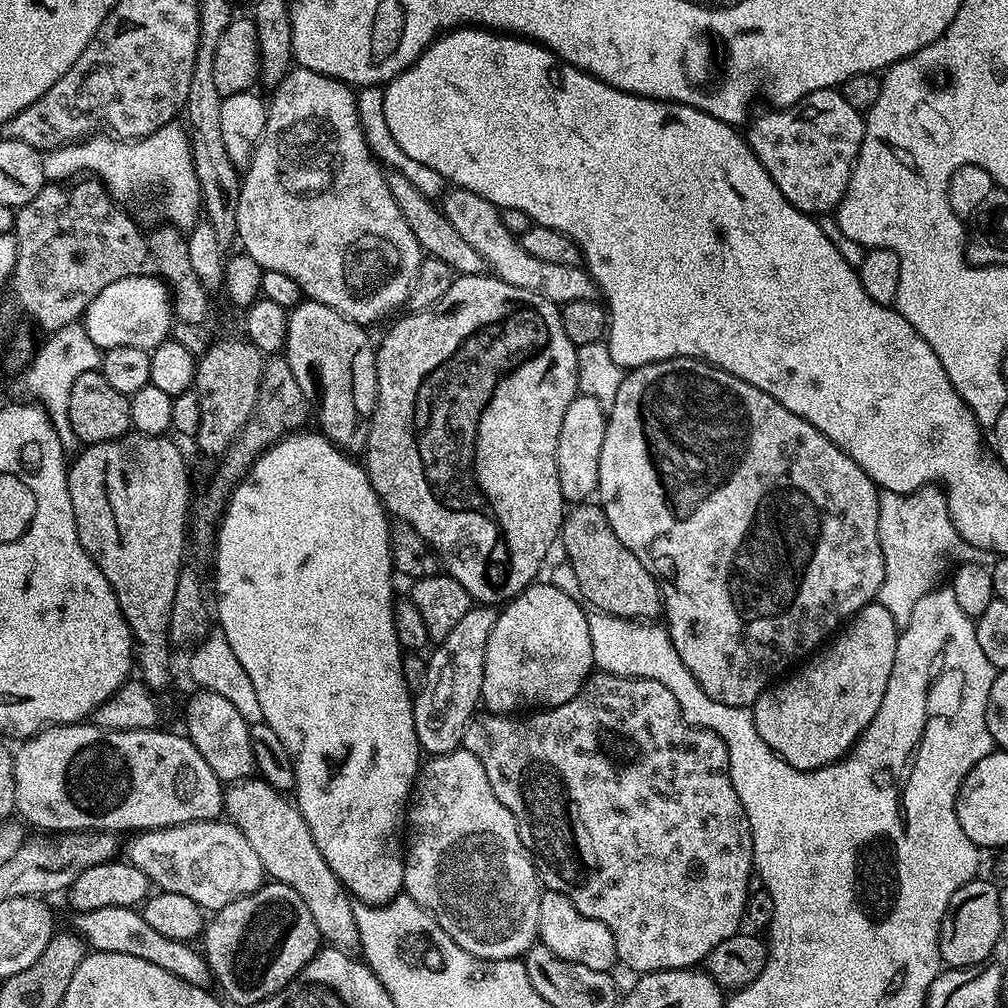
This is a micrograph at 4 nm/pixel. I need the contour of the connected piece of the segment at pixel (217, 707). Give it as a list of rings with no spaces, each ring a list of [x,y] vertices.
[[[193,691],[188,700],[188,709],[184,712],[184,720],[188,723],[186,735],[192,745],[206,758],[210,770],[222,782],[237,782],[249,779],[256,772],[256,759],[252,749],[252,729],[243,720],[242,714],[222,694]]]

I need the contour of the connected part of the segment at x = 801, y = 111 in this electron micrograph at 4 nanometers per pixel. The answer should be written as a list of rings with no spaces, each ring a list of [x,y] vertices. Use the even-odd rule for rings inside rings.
[[[823,88],[804,96],[797,104],[768,110],[765,116],[754,120],[747,125],[746,139],[774,186],[798,210],[809,214],[835,213],[848,189],[848,179],[862,146],[862,112],[850,106],[840,90]]]

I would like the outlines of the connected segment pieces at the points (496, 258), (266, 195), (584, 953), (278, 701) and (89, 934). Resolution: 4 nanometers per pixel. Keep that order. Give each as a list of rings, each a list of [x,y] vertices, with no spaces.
[[[449,187],[443,193],[442,211],[444,217],[462,234],[462,239],[470,242],[478,254],[482,254],[485,265],[510,286],[518,286],[522,290],[536,292],[551,304],[563,306],[575,300],[596,300],[598,289],[592,276],[583,268],[574,266],[557,266],[554,262],[542,262],[542,258],[534,258],[534,254],[526,254],[519,239],[512,235],[500,217],[500,209],[486,198],[474,194],[465,188]]]
[[[293,66],[288,69],[279,84],[271,89],[272,100],[267,101],[268,117],[266,118],[266,130],[258,142],[258,146],[252,151],[252,161],[246,166],[240,185],[240,197],[238,198],[238,237],[239,247],[258,266],[262,266],[265,272],[278,270],[278,274],[286,274],[286,278],[294,278],[298,282],[301,293],[307,299],[317,300],[350,318],[355,324],[369,326],[375,320],[383,318],[387,312],[392,312],[400,303],[409,299],[409,293],[416,280],[422,261],[422,249],[418,238],[406,226],[406,218],[402,218],[402,210],[398,210],[393,196],[390,194],[390,186],[386,186],[386,172],[373,156],[364,137],[364,131],[360,125],[356,110],[356,92],[343,80],[333,80],[331,76],[323,76],[309,68]]]
[[[541,891],[538,902],[538,930],[539,943],[548,947],[558,958],[566,958],[566,962],[578,962],[578,966],[590,966],[590,970],[603,972],[612,972],[617,967],[614,934],[606,930],[602,921],[586,918],[586,914],[578,914],[574,902],[570,902],[566,894]]]
[[[296,430],[291,434],[285,435],[283,438],[275,441],[271,446],[264,449],[256,461],[251,464],[245,474],[238,480],[238,483],[232,489],[232,501],[228,504],[228,509],[223,512],[218,520],[218,527],[220,526],[220,533],[215,533],[214,541],[216,540],[216,614],[214,616],[220,619],[218,624],[219,631],[223,632],[226,642],[230,642],[230,650],[234,650],[234,658],[238,658],[238,662],[242,662],[242,670],[250,676],[251,685],[254,686],[254,694],[258,696],[259,705],[262,708],[263,723],[270,726],[270,730],[274,730],[274,734],[278,734],[278,738],[282,738],[282,746],[286,746],[286,750],[290,750],[290,758],[294,762],[294,774],[296,775],[296,786],[294,789],[294,804],[300,809],[302,818],[305,819],[306,826],[309,827],[310,834],[313,835],[313,840],[321,851],[322,857],[330,866],[330,870],[337,875],[343,884],[344,888],[359,903],[371,904],[379,906],[381,904],[389,904],[394,897],[401,895],[404,886],[404,854],[405,849],[402,847],[402,829],[406,824],[406,809],[409,799],[412,795],[412,786],[416,782],[416,773],[422,767],[422,753],[420,751],[420,743],[418,742],[418,734],[414,730],[414,714],[412,713],[412,702],[414,699],[413,693],[408,691],[404,675],[402,674],[402,662],[404,656],[402,649],[398,642],[398,634],[396,633],[396,623],[394,622],[394,614],[392,613],[392,606],[394,603],[394,595],[392,596],[392,576],[394,577],[394,569],[392,567],[392,555],[390,554],[390,534],[388,529],[390,527],[390,516],[383,504],[380,503],[380,495],[374,490],[374,486],[368,481],[368,474],[363,463],[355,464],[353,457],[349,453],[342,452],[335,448],[323,434],[319,431],[313,430]]]
[[[106,906],[106,910],[90,910],[76,912],[76,935],[84,939],[93,952],[109,952],[110,954],[134,954],[134,958],[143,958],[146,962],[154,962],[154,966],[162,966],[162,970],[170,970],[178,978],[190,982],[190,986],[211,989],[214,981],[212,971],[203,951],[196,949],[191,943],[174,938],[166,938],[158,934],[150,922],[146,922],[143,911],[122,906]]]

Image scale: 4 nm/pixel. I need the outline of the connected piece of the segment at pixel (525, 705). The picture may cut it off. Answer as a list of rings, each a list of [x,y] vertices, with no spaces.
[[[535,581],[524,588],[498,613],[490,638],[486,642],[486,662],[482,670],[480,698],[492,714],[528,714],[533,710],[557,708],[584,689],[594,671],[594,654],[590,642],[590,626],[585,609],[575,597],[550,582]]]

